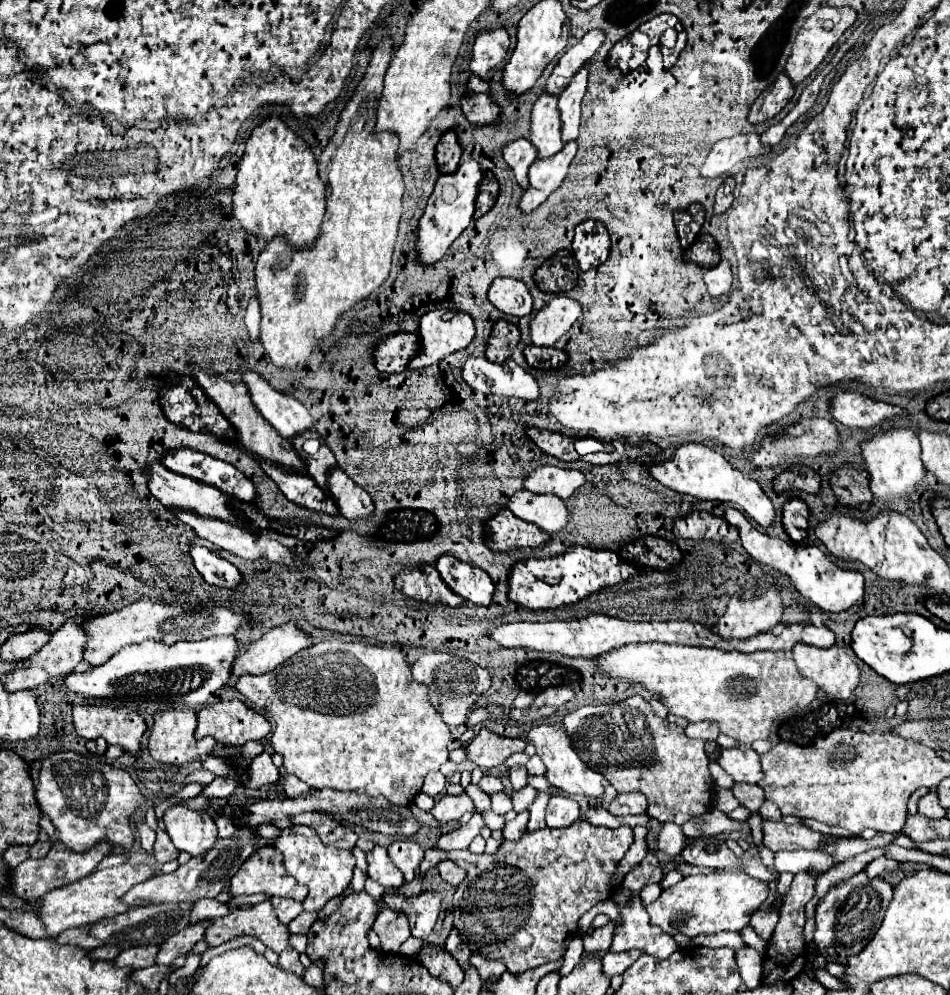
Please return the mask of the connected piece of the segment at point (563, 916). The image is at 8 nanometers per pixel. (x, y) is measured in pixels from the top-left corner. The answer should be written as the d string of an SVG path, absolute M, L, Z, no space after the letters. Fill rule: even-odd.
M578 819L562 829L540 829L534 833L524 833L520 841L504 841L502 847L488 855L474 855L468 849L464 851L440 851L428 849L422 861L440 861L454 859L462 869L466 869L466 879L456 889L454 895L454 927L460 931L464 943L470 945L472 951L478 951L484 943L506 943L506 953L512 949L512 957L502 957L508 971L520 975L528 969L536 969L544 963L558 961L568 943L572 941L580 917L590 911L596 903L612 897L612 871L616 871L616 863L624 857L628 847L632 845L632 829L618 827L594 827L586 819Z

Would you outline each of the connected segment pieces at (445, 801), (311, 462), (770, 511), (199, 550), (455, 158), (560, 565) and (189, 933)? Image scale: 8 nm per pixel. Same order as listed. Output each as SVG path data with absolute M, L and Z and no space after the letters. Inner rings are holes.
M446 793L436 801L436 805L430 813L440 825L444 825L448 821L458 821L466 811L470 811L470 813L476 811L472 799L466 793L460 793L460 795L448 795Z
M316 429L312 431L304 431L304 435L298 435L296 439L290 439L296 449L296 453L300 455L300 459L304 459L304 463L308 463L308 475L318 483L320 489L326 491L326 481L328 481L328 471L330 467L336 467L336 459L334 459L334 453L328 449L328 445L324 443L324 439L316 433ZM306 439L318 439L320 441L320 447L314 455L308 455L302 451L302 445Z
M698 443L680 445L672 453L672 457L664 459L662 463L650 465L648 473L656 481L660 481L662 485L666 485L678 493L686 493L686 495L692 495L698 499L728 503L728 505L744 511L744 515L748 515L762 527L768 527L774 521L774 507L772 507L770 499L766 497L766 493L760 489L760 485L754 479L744 477L720 453L716 453L714 449L710 449L706 445L698 445Z
M190 545L190 557L194 561L194 567L198 573L206 579L206 583L216 587L236 587L242 581L240 571L228 563L226 559L214 555L206 547Z
M446 131L438 145L436 145L436 163L440 173L452 173L458 169L458 161L460 161L462 149L456 141L456 133L454 131Z
M572 545L566 553L550 559L526 559L518 561L508 575L508 599L516 601L528 609L552 609L568 603L576 603L602 587L618 585L620 581L636 575L636 567L624 563L614 551L608 549L588 549L582 545ZM542 577L562 577L558 585L546 585Z
M204 919L204 921L198 921L196 925L188 925L188 927L182 929L180 933L172 935L172 937L160 947L160 953L158 953L158 957L156 957L156 963L158 963L158 965L170 965L176 957L186 955L186 953L204 937L204 931L208 929L210 923L212 923L212 919Z

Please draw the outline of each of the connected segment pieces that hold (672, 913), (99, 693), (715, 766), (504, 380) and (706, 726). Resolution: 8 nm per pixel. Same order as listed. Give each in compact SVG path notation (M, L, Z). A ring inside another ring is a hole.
M722 871L710 875L684 877L678 885L668 887L662 895L646 909L650 921L668 935L682 933L696 937L700 933L740 931L750 923L750 917L768 897L768 883L748 877L742 871Z
M234 635L208 637L202 641L178 641L174 645L144 641L140 645L122 647L110 661L100 667L92 667L86 673L68 675L64 689L88 697L112 699L112 705L118 707L144 701L172 709L198 703L204 705L210 695L214 695L214 691L228 683L238 651L240 645Z
M712 761L709 770L715 785L728 789L732 788L732 785L735 783L734 779L717 762Z
M468 357L462 365L462 379L480 393L538 399L538 381L512 359L492 363L486 357Z
M712 721L688 723L688 727L686 727L686 735L688 735L690 739L708 741L708 739L716 739L718 733L720 733L720 727L718 727L718 723L712 723Z

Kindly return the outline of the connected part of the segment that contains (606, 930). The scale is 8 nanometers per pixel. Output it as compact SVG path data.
M606 923L600 929L594 929L590 935L584 935L584 951L592 953L592 955L600 955L602 951L606 953L612 945L612 931L614 931L614 923Z

